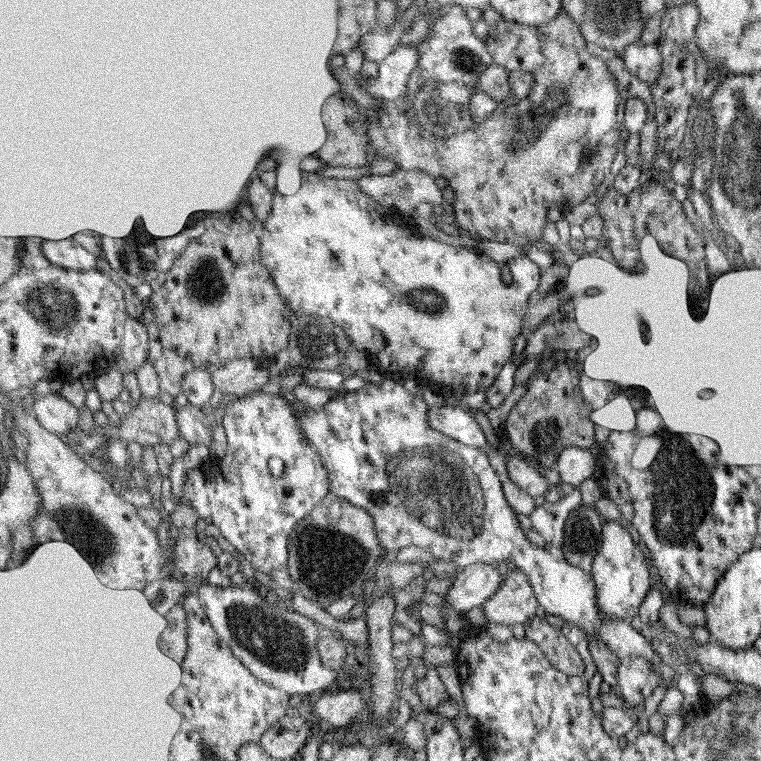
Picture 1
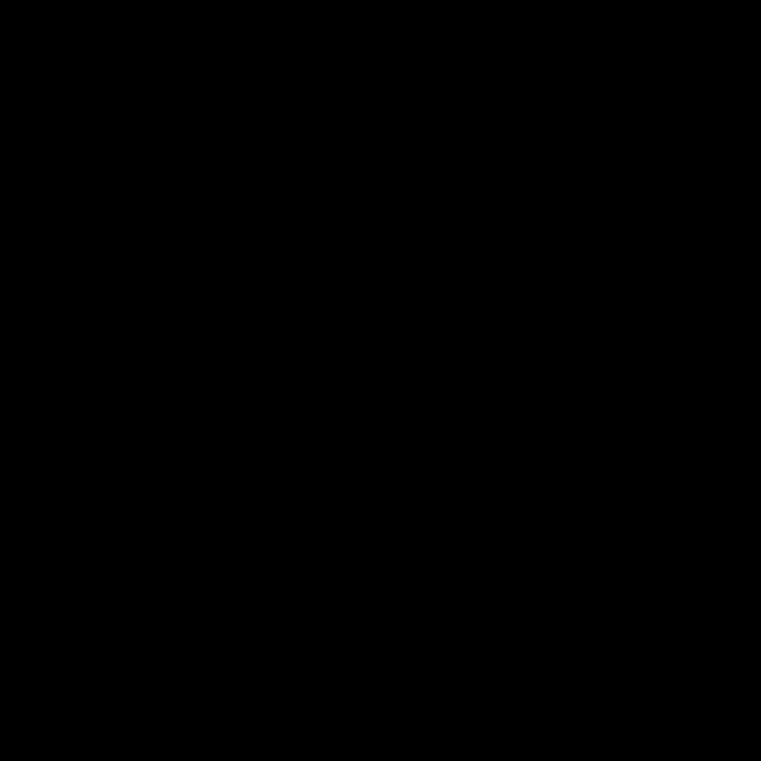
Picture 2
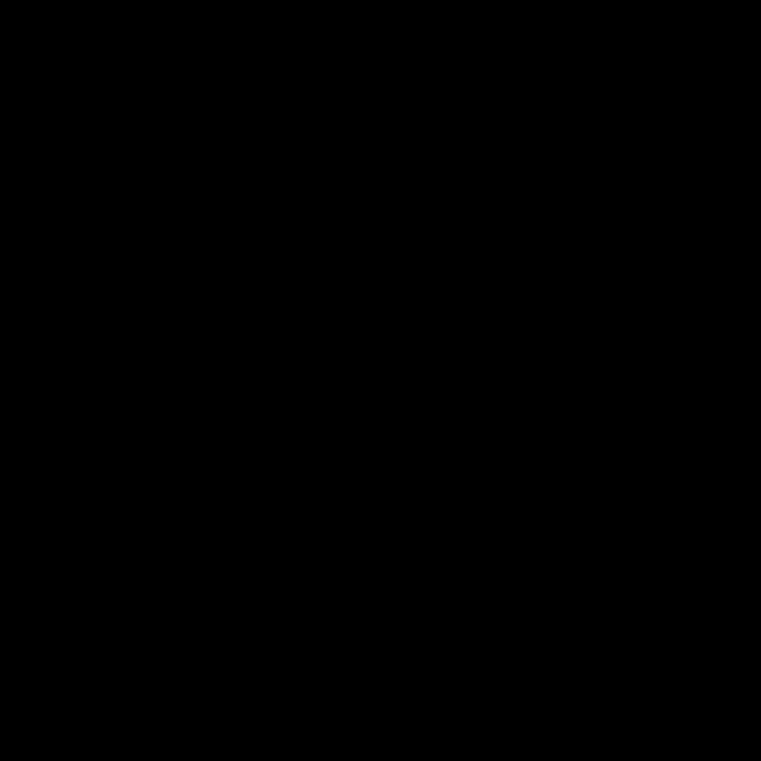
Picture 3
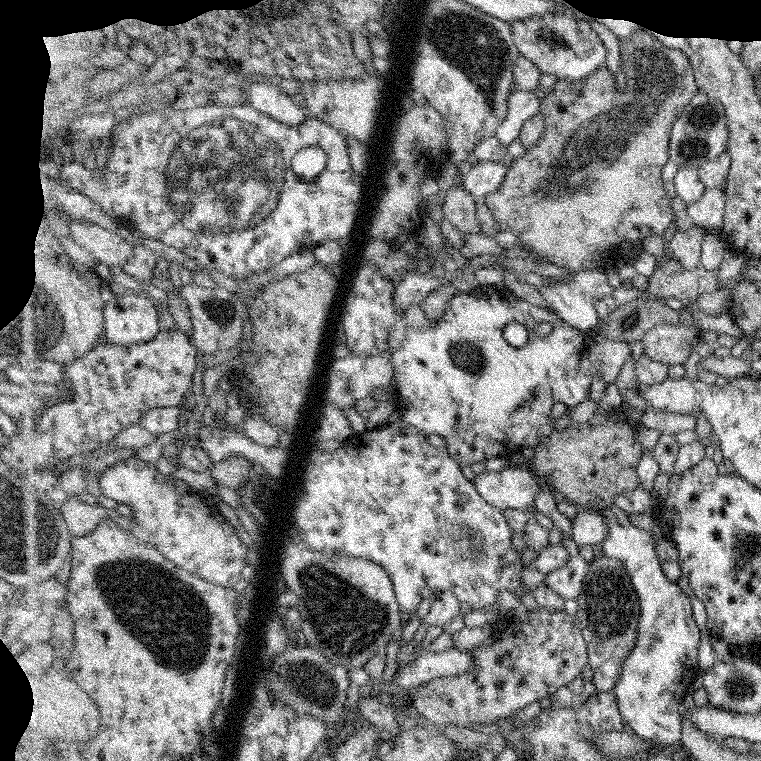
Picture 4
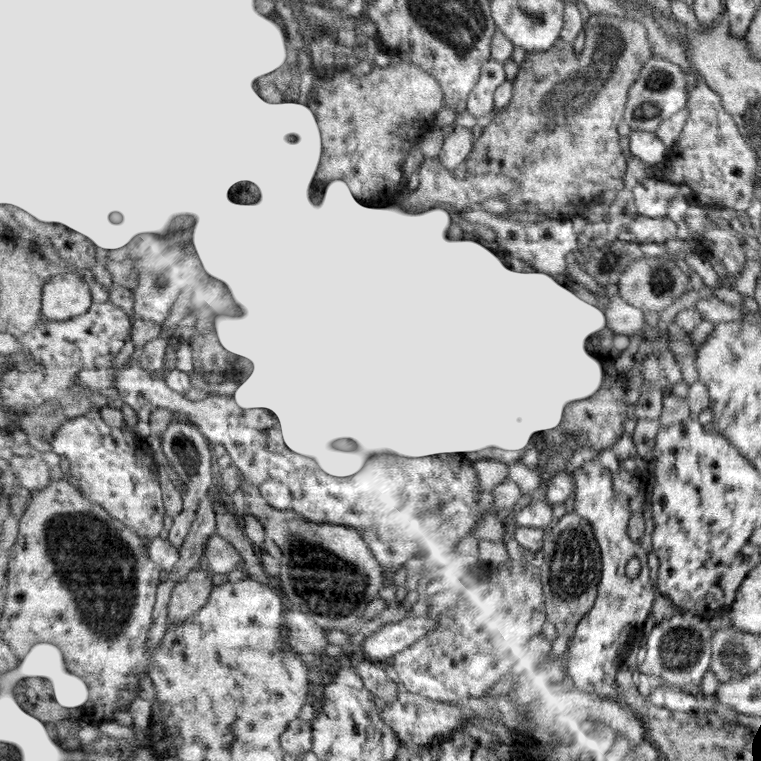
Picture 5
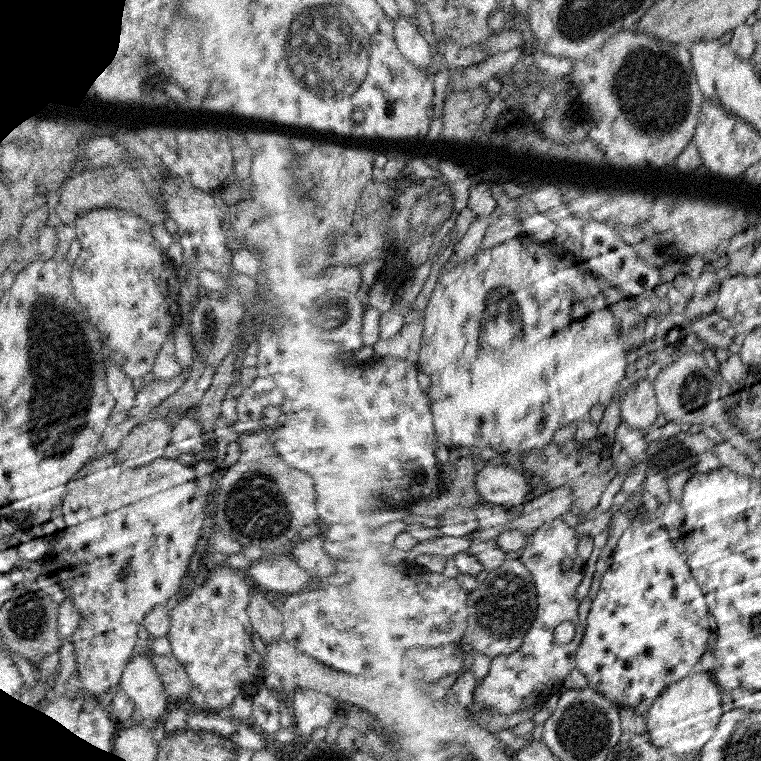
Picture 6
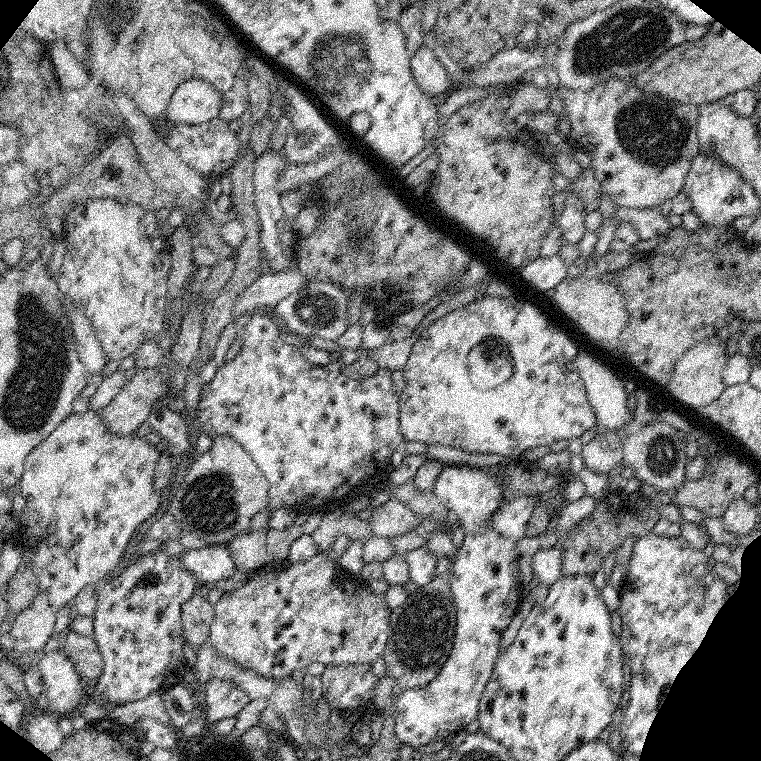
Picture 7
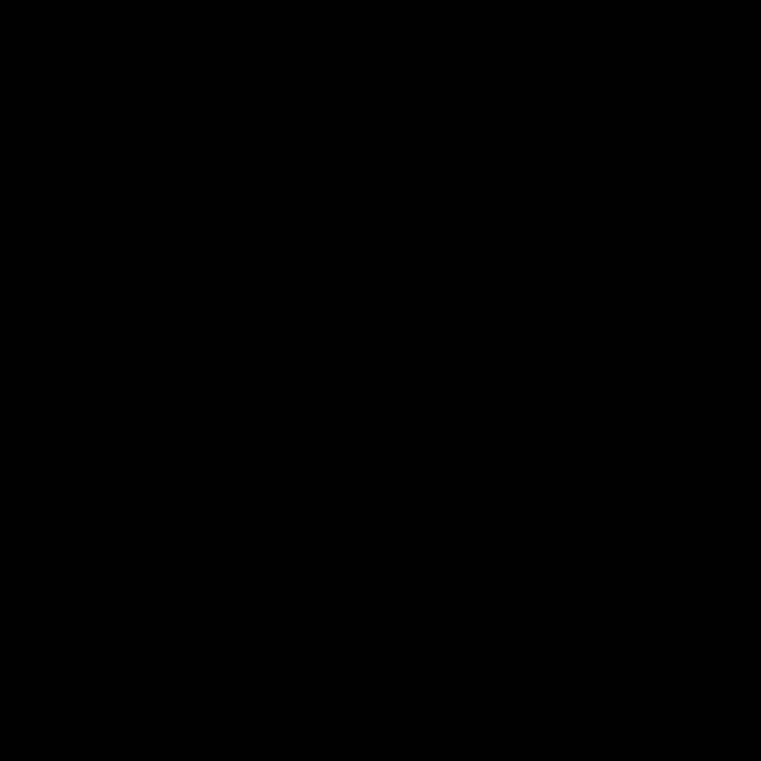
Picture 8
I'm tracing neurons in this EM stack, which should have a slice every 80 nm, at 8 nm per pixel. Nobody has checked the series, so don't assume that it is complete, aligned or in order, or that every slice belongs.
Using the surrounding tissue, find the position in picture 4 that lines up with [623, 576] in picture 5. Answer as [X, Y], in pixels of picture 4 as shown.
[664, 615]

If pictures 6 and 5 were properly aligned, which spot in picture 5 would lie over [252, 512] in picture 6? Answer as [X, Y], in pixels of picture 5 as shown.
[323, 593]

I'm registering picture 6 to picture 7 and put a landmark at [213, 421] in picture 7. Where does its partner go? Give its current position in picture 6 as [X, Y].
[241, 432]

